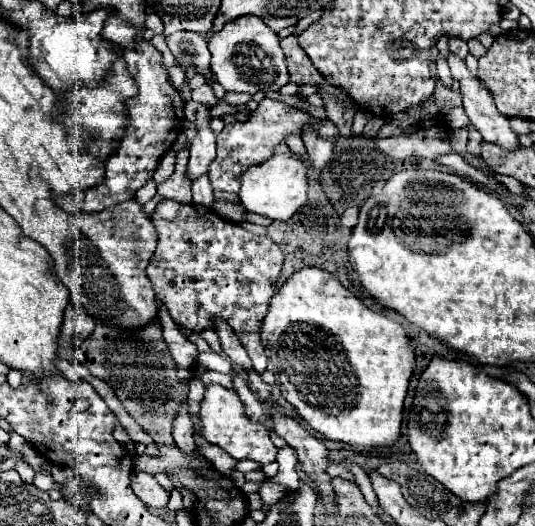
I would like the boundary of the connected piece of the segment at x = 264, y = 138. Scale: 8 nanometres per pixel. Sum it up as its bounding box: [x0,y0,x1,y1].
[208,98,338,194]

